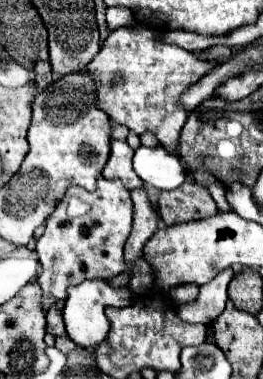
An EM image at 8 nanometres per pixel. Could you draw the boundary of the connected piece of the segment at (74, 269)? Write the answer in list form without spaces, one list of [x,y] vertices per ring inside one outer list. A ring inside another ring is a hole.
[[[99,177],[97,191],[89,193],[83,187],[69,187],[57,209],[51,213],[51,217],[45,223],[43,237],[37,239],[37,255],[41,261],[41,275],[37,277],[41,289],[43,289],[43,309],[47,311],[55,301],[67,297],[67,287],[79,285],[85,279],[113,279],[115,275],[125,271],[125,259],[123,259],[123,245],[129,237],[133,221],[133,203],[129,189],[119,179],[105,179]]]

